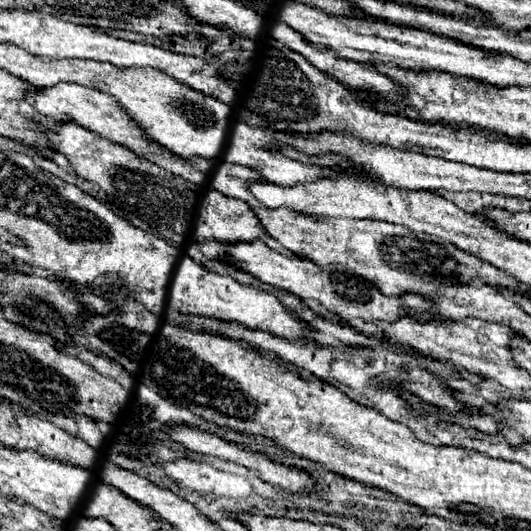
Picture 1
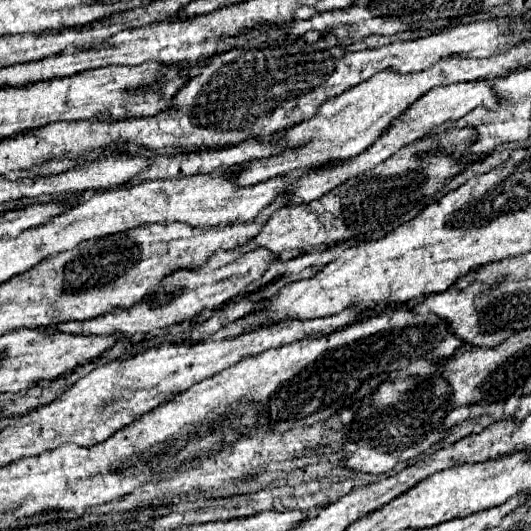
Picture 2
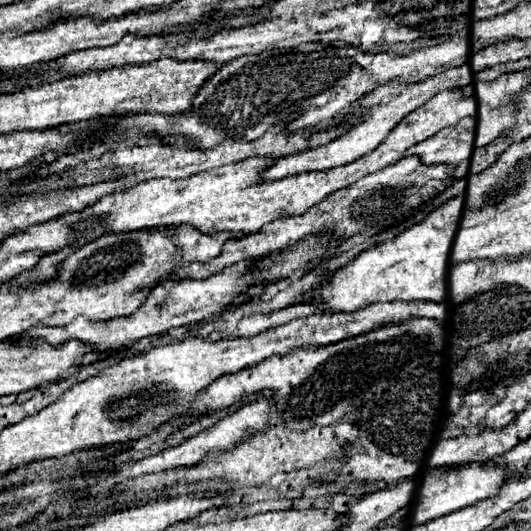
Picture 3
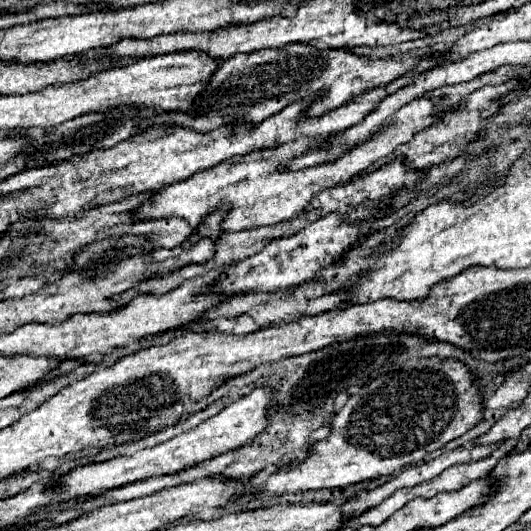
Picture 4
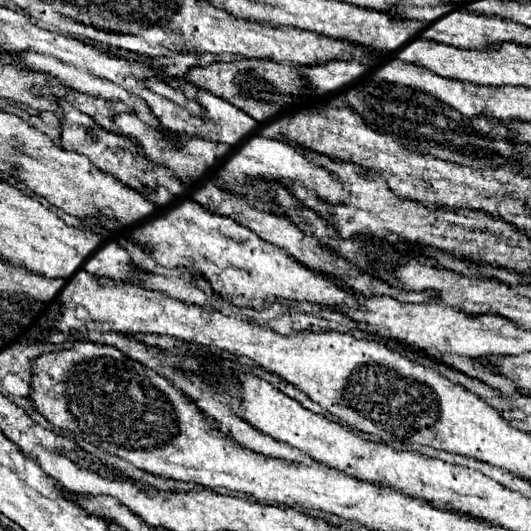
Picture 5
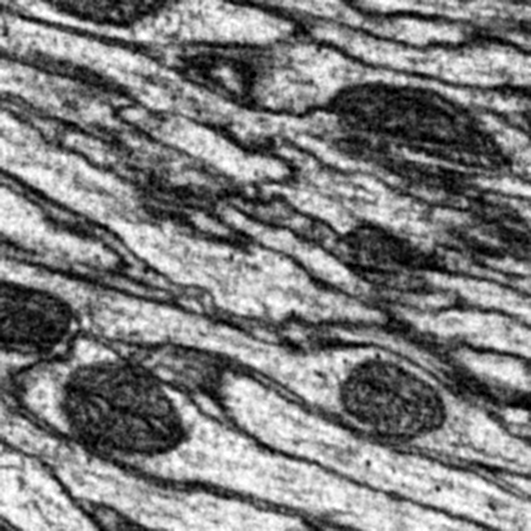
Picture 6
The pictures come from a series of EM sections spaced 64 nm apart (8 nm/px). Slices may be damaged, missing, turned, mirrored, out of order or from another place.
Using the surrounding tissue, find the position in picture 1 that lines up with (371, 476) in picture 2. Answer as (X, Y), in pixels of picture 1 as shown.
(141, 469)

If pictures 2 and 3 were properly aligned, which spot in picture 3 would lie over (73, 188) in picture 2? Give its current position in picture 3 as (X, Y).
(78, 189)

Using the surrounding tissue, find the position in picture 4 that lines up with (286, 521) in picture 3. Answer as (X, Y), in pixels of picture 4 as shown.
(268, 518)

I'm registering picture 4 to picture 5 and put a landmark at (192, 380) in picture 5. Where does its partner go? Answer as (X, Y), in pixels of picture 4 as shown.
(333, 387)

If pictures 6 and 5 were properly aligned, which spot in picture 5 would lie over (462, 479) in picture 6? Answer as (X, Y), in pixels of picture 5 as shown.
(461, 478)

